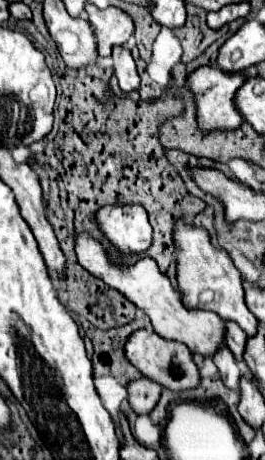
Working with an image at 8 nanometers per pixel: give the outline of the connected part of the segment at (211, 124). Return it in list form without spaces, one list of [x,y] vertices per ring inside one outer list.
[[[199,66],[191,74],[187,74],[187,88],[195,98],[197,106],[197,128],[203,134],[215,132],[215,130],[235,130],[243,122],[243,116],[235,110],[233,96],[235,90],[243,84],[243,74],[227,74],[219,70],[217,66]]]

